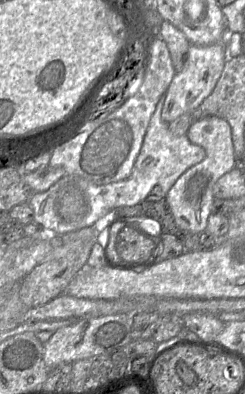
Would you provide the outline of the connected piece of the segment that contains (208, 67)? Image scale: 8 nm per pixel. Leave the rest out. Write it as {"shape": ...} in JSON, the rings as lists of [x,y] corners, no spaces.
{"shape":[[[225,40],[206,46],[190,44],[187,59],[180,72],[173,76],[163,104],[161,117],[170,123],[184,113],[192,113],[214,90],[227,61]]]}

